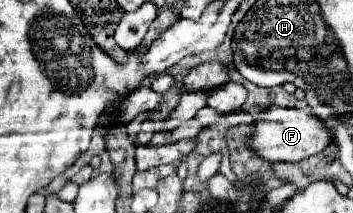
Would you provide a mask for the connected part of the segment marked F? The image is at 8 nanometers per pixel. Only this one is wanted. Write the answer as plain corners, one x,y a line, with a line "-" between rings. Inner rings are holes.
268,107
268,111
260,113
260,121
254,125
254,137
250,139
250,147
264,157
266,161
302,161
326,149
332,143
332,133
316,115
304,109
286,109
286,107

